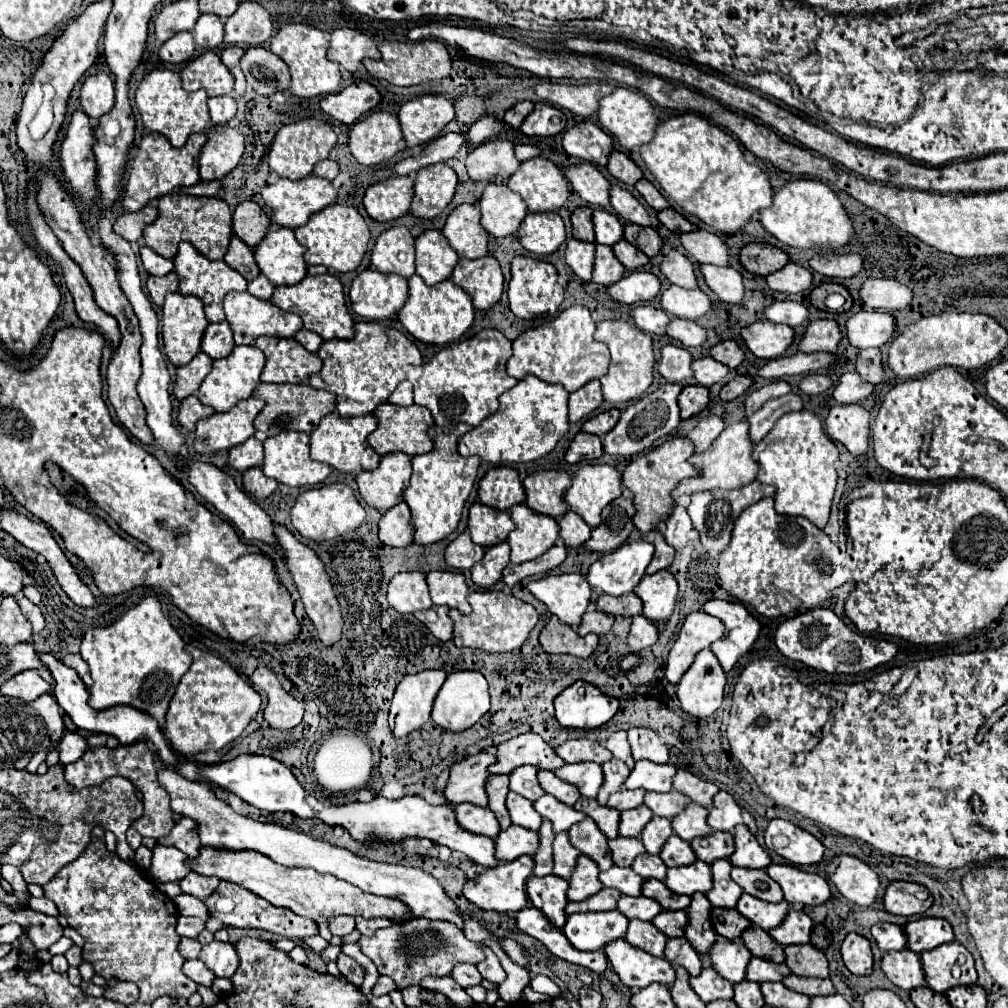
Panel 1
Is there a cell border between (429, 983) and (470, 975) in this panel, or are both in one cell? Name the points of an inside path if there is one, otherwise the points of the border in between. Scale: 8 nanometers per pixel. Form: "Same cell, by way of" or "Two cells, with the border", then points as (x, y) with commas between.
Two cells, with the border (452, 976), (453, 979), (457, 981), (457, 983), (461, 985), (463, 989), (465, 989)

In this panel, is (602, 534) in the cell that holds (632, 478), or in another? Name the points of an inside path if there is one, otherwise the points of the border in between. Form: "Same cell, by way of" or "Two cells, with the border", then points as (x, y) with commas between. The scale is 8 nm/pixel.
Two cells, with the border (623, 487), (627, 487), (627, 489), (630, 489), (634, 495), (634, 515), (632, 520), (635, 524), (636, 529)

